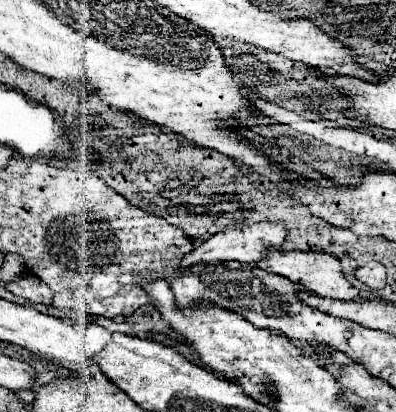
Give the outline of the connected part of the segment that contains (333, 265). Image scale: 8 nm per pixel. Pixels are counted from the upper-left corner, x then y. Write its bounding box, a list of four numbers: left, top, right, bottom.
[256,250,360,300]

